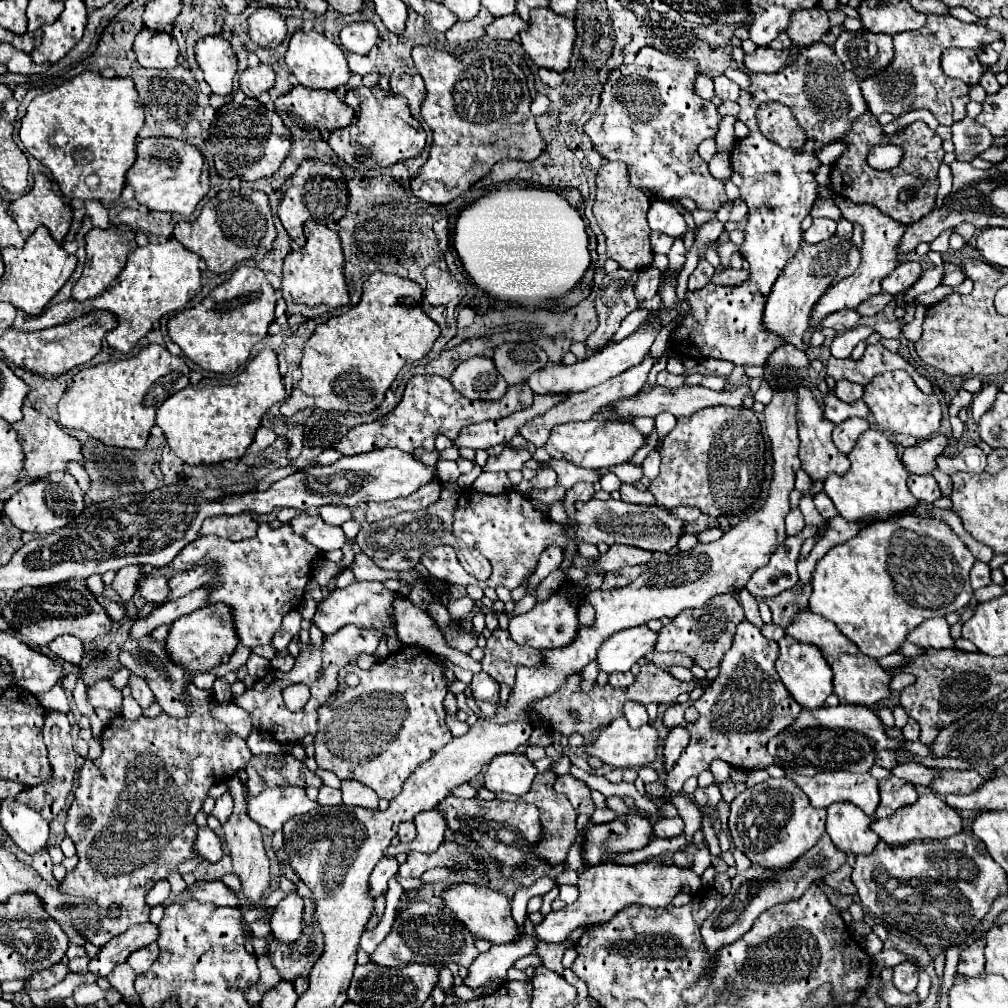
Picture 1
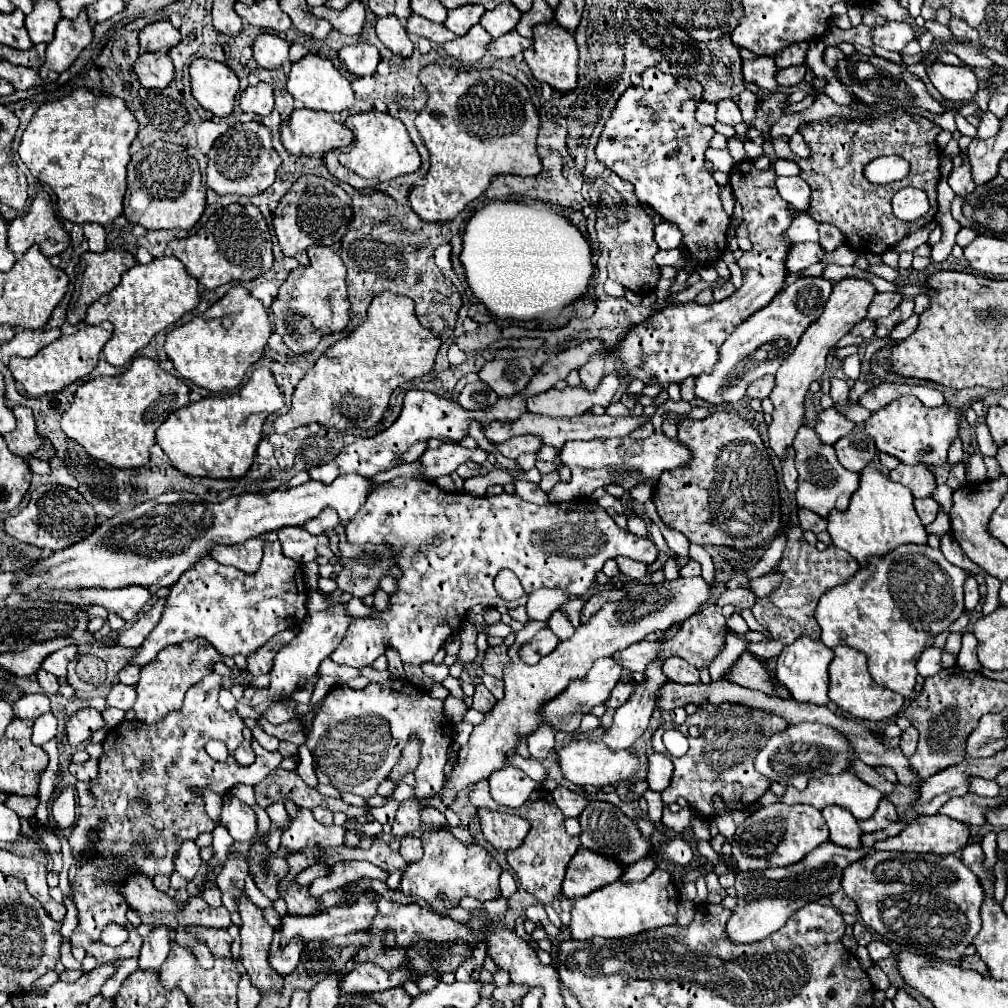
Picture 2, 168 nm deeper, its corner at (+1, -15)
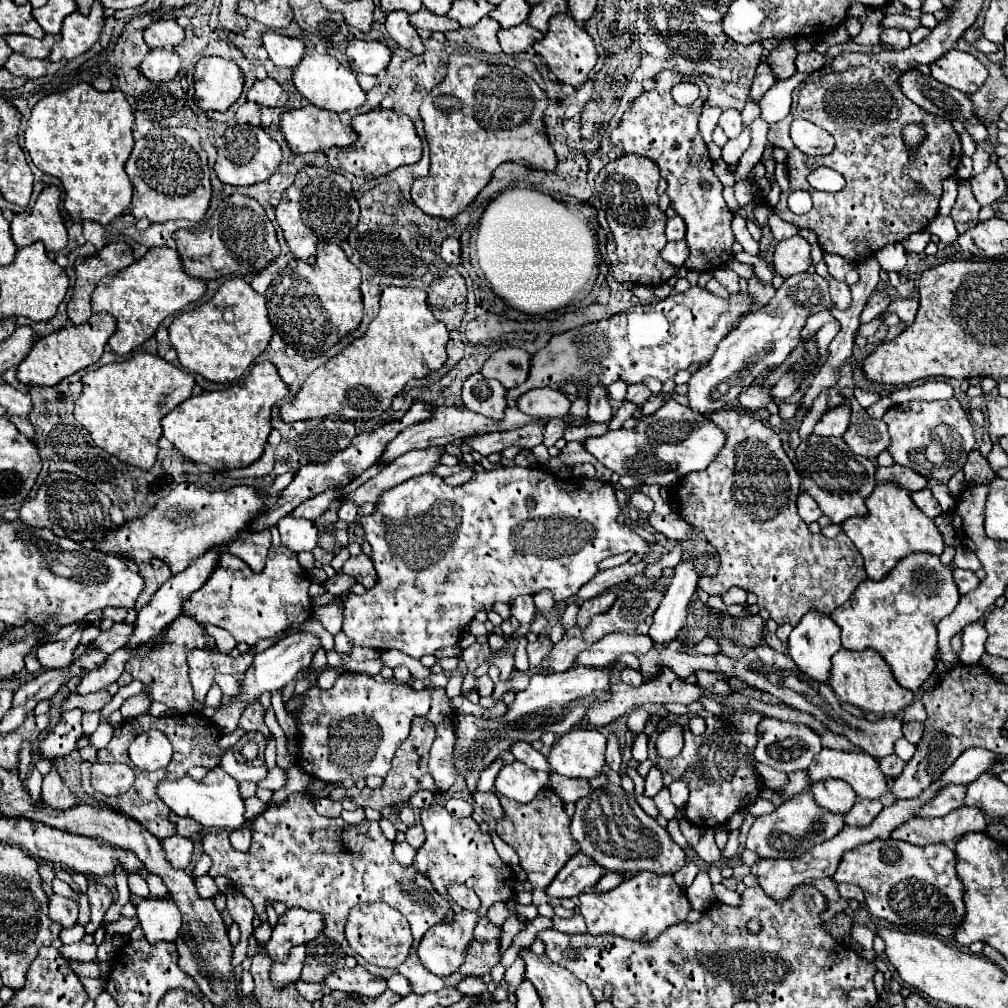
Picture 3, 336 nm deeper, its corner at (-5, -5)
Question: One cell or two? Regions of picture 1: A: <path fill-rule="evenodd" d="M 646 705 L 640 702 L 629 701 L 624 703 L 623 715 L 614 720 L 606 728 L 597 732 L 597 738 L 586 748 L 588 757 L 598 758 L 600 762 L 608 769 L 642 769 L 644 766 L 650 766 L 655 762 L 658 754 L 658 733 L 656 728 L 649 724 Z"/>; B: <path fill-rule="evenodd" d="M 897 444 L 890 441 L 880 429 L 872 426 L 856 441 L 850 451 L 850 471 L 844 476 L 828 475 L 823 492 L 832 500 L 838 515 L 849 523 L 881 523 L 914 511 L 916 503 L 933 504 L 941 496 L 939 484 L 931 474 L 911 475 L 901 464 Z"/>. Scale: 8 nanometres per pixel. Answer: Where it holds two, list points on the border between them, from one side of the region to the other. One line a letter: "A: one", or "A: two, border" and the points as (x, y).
A: two, border (623, 714), (631, 727), (638, 727), (643, 723), (648, 724)
B: two, border (911, 475), (906, 480), (907, 488), (919, 502)

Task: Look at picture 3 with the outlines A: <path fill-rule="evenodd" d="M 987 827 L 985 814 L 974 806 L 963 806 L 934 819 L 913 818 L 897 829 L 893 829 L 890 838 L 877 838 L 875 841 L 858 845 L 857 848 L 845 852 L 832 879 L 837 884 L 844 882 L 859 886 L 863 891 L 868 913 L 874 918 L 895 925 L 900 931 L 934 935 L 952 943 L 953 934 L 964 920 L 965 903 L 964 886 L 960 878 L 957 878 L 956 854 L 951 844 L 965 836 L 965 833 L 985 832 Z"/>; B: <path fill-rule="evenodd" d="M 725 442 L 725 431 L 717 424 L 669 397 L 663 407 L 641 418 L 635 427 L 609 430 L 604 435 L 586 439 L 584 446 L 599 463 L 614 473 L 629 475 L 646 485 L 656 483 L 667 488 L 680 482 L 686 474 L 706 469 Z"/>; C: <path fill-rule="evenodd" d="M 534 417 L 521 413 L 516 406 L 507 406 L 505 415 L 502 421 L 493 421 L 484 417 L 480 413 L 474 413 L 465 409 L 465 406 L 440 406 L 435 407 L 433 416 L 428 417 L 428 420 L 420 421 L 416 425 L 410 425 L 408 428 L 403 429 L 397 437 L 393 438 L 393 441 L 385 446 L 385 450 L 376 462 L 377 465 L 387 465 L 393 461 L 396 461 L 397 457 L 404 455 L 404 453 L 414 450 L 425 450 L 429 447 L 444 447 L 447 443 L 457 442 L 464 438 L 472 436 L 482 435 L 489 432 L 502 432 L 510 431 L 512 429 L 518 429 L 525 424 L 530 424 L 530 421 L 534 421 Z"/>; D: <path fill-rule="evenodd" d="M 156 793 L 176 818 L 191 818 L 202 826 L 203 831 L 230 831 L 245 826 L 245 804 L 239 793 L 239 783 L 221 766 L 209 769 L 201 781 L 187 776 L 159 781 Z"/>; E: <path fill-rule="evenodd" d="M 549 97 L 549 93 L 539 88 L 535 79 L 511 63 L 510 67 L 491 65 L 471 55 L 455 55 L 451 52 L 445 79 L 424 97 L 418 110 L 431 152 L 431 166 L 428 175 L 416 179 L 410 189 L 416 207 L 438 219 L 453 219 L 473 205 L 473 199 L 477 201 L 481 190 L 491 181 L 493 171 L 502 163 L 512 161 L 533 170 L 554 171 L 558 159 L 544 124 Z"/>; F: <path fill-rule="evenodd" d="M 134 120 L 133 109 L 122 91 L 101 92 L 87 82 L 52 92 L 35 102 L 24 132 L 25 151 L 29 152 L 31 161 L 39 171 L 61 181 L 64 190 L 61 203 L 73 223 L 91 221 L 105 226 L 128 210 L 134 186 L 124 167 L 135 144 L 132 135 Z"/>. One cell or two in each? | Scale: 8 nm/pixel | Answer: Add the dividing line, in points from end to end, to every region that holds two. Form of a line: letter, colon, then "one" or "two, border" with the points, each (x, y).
A: two, border (890, 838), (905, 840), (918, 845), (929, 843), (947, 843), (950, 845)
B: one
C: one
D: one
E: one
F: one

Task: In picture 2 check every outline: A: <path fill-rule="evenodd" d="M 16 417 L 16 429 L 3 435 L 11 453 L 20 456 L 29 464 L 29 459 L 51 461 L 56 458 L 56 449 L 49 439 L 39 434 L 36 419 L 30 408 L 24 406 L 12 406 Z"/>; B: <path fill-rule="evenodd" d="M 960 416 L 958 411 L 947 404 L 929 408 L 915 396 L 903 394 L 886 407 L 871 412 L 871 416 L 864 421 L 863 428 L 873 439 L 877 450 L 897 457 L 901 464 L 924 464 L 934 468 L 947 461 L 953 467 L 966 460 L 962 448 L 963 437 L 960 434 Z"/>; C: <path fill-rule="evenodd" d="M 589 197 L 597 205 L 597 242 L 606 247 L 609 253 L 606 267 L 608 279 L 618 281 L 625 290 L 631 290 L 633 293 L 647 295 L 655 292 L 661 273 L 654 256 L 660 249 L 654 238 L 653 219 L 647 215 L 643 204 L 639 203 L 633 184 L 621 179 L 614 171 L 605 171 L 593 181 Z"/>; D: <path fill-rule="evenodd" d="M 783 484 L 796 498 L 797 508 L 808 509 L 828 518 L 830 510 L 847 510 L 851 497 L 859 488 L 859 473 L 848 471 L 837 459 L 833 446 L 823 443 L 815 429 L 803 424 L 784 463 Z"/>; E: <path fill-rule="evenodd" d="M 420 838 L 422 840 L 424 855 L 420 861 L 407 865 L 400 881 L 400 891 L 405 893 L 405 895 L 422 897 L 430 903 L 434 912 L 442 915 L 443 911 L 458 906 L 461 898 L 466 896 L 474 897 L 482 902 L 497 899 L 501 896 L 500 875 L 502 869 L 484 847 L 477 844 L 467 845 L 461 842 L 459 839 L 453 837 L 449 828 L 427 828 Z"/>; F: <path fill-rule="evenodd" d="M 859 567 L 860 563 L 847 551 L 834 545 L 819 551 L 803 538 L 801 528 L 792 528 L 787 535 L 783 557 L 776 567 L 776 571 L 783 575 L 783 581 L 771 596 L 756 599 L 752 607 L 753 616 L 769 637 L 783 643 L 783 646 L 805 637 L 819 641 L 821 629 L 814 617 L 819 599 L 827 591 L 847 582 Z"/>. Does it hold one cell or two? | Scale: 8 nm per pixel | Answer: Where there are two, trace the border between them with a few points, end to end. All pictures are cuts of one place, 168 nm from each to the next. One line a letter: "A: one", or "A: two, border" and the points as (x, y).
A: one
B: two, border (959, 434), (951, 441), (947, 449), (947, 461)
C: one
D: two, border (792, 447), (794, 453), (793, 464), (797, 472), (797, 486), (794, 494)
E: one
F: one

